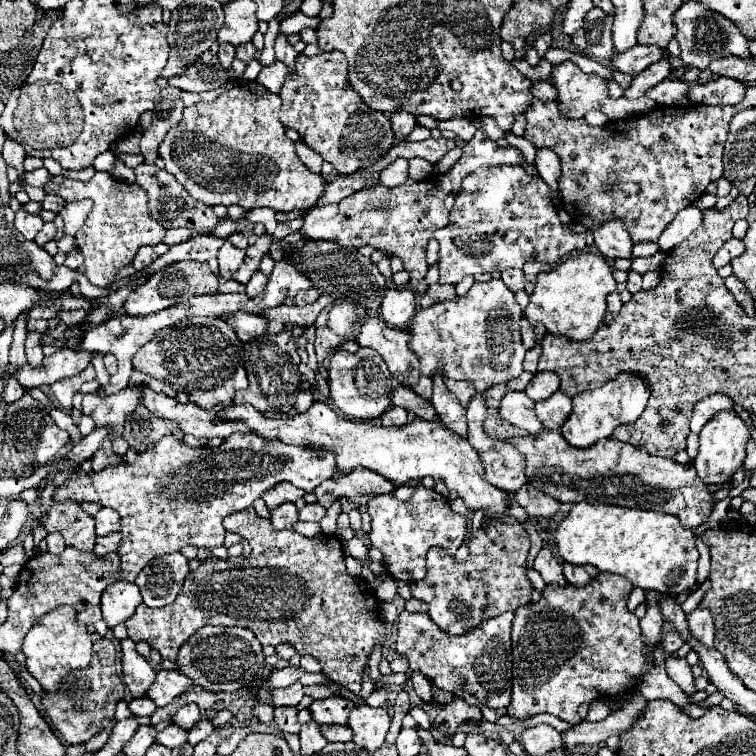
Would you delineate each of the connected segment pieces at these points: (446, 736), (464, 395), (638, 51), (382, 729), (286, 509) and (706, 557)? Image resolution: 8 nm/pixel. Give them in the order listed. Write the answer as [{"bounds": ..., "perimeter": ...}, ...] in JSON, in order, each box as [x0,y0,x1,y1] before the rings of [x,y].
[{"bounds":[432,697,482,745],"perimeter":[[[454,697],[452,703],[446,703],[442,707],[436,709],[436,715],[434,715],[434,721],[432,721],[432,735],[434,735],[434,741],[442,743],[442,745],[448,745],[452,743],[452,737],[456,735],[458,727],[466,721],[480,721],[482,719],[482,713],[478,707],[470,707],[464,699],[460,697]]]},{"bounds":[444,379,474,407],"perimeter":[[[446,379],[444,383],[446,383],[448,391],[452,391],[464,407],[468,407],[468,403],[470,403],[470,399],[474,395],[474,387],[470,383],[466,383],[466,381],[454,381],[454,379]]]},{"bounds":[610,45,666,75],"perimeter":[[[634,45],[634,49],[628,49],[626,53],[616,53],[610,59],[610,67],[614,71],[620,73],[628,73],[628,75],[638,75],[640,71],[644,71],[646,67],[650,67],[652,63],[660,61],[666,55],[664,49],[656,49],[656,47],[646,47],[646,45]]]},{"bounds":[348,705,390,751],"perimeter":[[[356,705],[350,711],[348,727],[354,731],[354,743],[372,751],[378,751],[386,739],[390,727],[390,715],[384,707]]]},{"bounds":[268,503,298,529],"perimeter":[[[282,503],[270,511],[268,519],[274,529],[290,529],[298,521],[298,509],[294,503]]]},{"bounds":[695,538,710,585],"perimeter":[[[696,538],[695,544],[698,552],[700,553],[696,585],[700,585],[709,577],[710,555],[708,547],[703,543],[701,538]]]}]

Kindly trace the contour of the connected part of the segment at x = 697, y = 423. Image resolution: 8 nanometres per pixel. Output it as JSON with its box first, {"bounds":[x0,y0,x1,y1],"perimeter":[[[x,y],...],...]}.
{"bounds":[690,395,734,433],"perimeter":[[[712,395],[712,397],[698,401],[694,407],[694,415],[690,419],[690,431],[700,433],[700,429],[712,419],[712,415],[722,409],[734,409],[732,399],[726,395]]]}

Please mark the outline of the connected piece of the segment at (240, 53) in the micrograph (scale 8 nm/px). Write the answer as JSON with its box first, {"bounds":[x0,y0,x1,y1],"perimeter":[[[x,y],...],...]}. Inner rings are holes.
{"bounds":[236,41,256,63],"perimeter":[[[252,41],[250,43],[242,43],[242,45],[236,47],[236,57],[242,59],[244,63],[250,63],[252,57],[254,57],[254,53],[256,53],[256,47],[254,47]]]}

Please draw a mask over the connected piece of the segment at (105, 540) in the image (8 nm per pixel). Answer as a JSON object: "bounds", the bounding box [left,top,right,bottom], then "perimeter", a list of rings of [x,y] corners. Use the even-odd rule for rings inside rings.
{"bounds":[94,533,122,555],"perimeter":[[[110,533],[110,535],[98,537],[98,539],[96,539],[94,553],[96,553],[96,555],[108,555],[108,553],[118,551],[118,547],[120,547],[120,539],[122,539],[122,533]]]}

